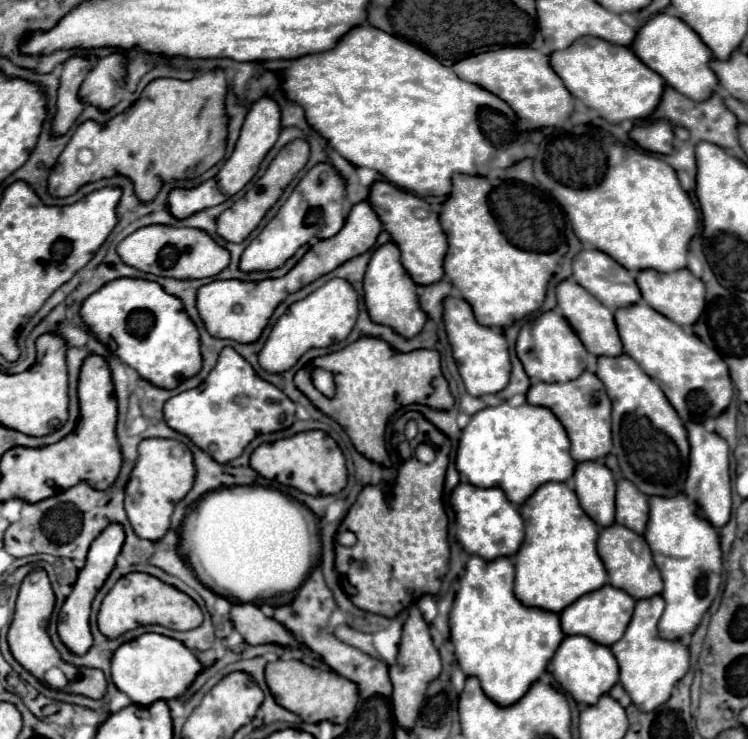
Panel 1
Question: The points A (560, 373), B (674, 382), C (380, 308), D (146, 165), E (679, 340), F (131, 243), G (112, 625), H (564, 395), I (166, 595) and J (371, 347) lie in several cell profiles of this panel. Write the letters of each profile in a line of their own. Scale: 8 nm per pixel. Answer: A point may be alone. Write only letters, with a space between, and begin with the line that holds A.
A
B E
C
D
F
G I
H
J

